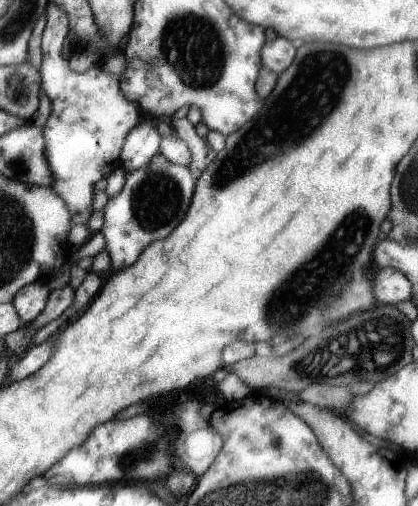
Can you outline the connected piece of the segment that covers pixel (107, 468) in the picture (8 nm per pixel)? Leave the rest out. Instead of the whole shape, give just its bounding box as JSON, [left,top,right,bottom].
[44,402,224,486]

